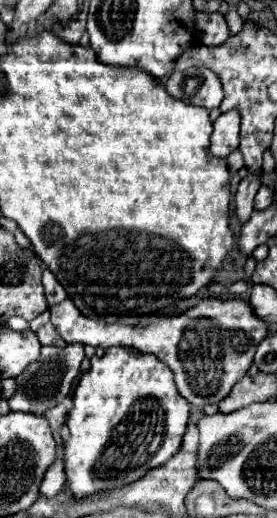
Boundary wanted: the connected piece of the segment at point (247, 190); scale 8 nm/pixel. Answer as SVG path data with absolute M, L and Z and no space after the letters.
M246 177L240 181L236 191L236 217L240 223L246 223L250 219L250 213L254 211L254 195L260 187L260 177Z

